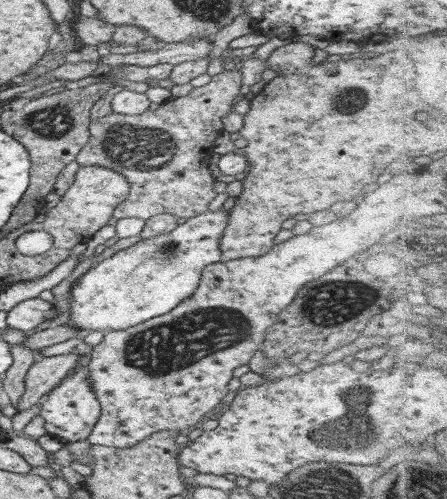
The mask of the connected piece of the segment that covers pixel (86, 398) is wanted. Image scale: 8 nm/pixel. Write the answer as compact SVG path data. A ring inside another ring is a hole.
M75 366L68 374L63 378L59 384L56 385L56 388L53 388L47 393L47 395L40 400L40 408L38 415L44 420L44 427L46 434L53 435L54 437L60 438L63 442L75 442L78 440L86 439L91 429L97 425L97 421L100 416L100 404L97 402L89 382L85 380L87 377L86 366Z

